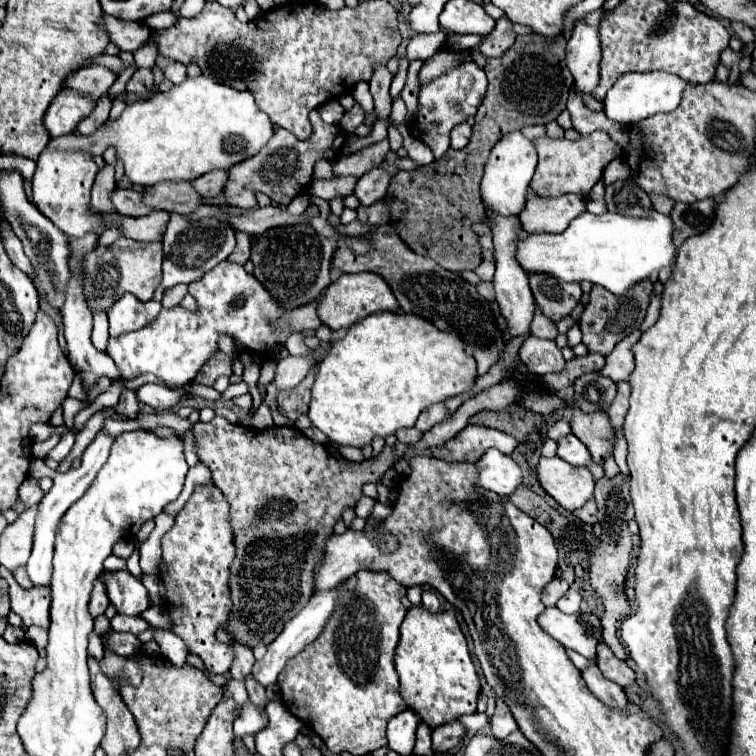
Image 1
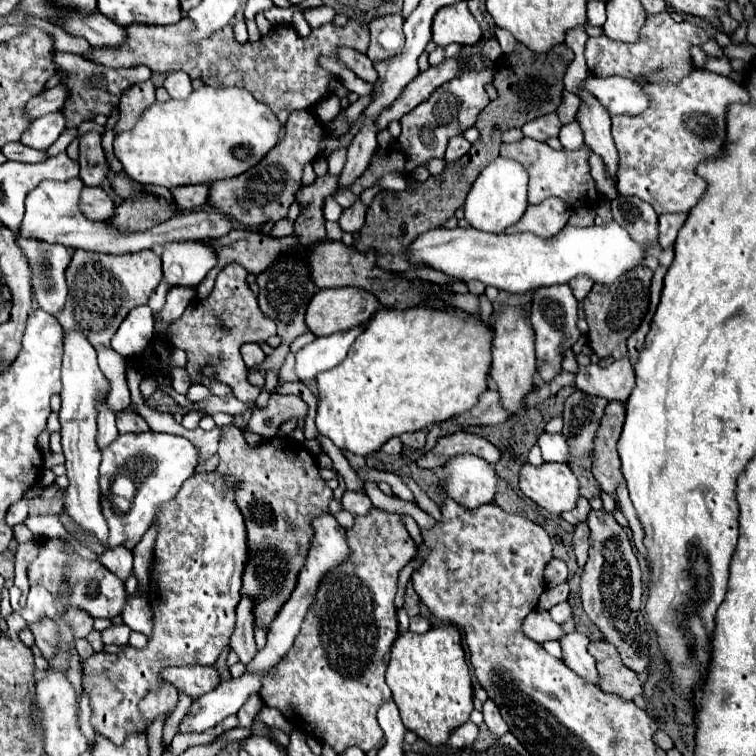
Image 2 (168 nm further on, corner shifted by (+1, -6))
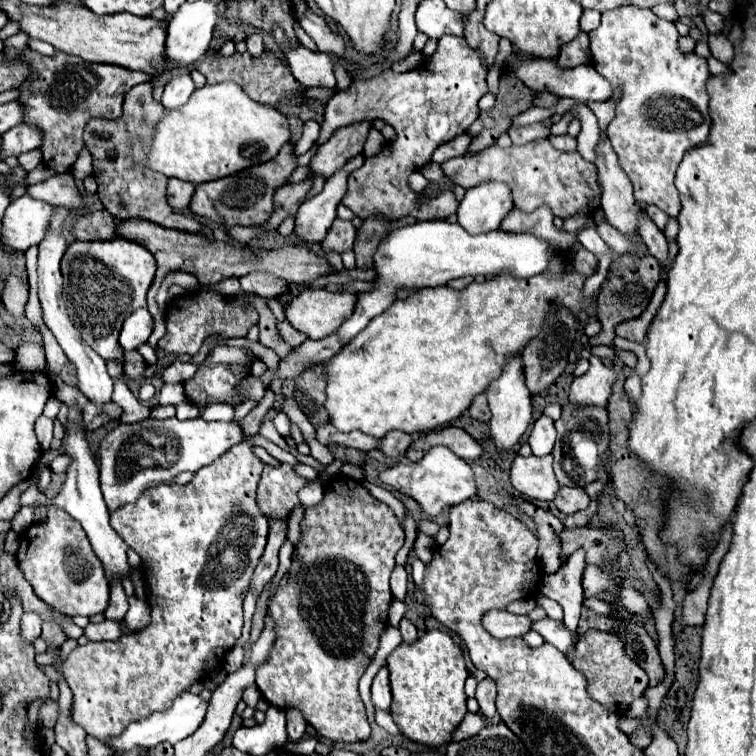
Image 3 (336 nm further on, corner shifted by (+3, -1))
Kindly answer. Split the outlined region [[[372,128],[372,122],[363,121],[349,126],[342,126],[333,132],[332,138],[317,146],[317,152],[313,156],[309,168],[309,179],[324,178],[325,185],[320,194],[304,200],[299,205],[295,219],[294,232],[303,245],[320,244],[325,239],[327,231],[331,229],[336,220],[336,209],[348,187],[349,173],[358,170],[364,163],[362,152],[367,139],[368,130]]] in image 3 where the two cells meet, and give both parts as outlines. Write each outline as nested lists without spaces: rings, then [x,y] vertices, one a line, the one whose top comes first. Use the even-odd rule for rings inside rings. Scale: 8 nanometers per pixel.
[[[368,121],[337,128],[332,138],[317,146],[317,152],[308,165],[309,179],[321,177],[330,180],[353,156],[362,155],[371,128],[372,122]]]
[[[362,155],[353,156],[351,161],[343,165],[332,179],[326,180],[320,194],[304,200],[299,205],[295,219],[294,232],[303,245],[320,244],[327,231],[336,220],[336,209],[348,187],[349,173],[358,170],[364,163]]]

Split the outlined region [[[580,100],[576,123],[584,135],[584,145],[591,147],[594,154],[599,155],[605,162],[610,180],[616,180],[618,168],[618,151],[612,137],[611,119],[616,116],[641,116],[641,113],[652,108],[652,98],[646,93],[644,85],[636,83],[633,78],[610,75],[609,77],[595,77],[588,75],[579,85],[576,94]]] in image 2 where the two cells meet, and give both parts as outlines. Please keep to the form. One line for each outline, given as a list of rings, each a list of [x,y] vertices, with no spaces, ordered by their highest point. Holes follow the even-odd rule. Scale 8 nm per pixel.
[[[589,74],[584,82],[612,118],[641,116],[641,113],[652,108],[652,98],[646,93],[644,85],[636,83],[633,78],[619,75],[595,77]]]
[[[585,82],[580,83],[576,95],[581,99],[576,123],[584,135],[584,145],[591,147],[594,154],[602,158],[610,180],[616,180],[618,151],[611,132],[612,117],[597,97],[585,87]]]

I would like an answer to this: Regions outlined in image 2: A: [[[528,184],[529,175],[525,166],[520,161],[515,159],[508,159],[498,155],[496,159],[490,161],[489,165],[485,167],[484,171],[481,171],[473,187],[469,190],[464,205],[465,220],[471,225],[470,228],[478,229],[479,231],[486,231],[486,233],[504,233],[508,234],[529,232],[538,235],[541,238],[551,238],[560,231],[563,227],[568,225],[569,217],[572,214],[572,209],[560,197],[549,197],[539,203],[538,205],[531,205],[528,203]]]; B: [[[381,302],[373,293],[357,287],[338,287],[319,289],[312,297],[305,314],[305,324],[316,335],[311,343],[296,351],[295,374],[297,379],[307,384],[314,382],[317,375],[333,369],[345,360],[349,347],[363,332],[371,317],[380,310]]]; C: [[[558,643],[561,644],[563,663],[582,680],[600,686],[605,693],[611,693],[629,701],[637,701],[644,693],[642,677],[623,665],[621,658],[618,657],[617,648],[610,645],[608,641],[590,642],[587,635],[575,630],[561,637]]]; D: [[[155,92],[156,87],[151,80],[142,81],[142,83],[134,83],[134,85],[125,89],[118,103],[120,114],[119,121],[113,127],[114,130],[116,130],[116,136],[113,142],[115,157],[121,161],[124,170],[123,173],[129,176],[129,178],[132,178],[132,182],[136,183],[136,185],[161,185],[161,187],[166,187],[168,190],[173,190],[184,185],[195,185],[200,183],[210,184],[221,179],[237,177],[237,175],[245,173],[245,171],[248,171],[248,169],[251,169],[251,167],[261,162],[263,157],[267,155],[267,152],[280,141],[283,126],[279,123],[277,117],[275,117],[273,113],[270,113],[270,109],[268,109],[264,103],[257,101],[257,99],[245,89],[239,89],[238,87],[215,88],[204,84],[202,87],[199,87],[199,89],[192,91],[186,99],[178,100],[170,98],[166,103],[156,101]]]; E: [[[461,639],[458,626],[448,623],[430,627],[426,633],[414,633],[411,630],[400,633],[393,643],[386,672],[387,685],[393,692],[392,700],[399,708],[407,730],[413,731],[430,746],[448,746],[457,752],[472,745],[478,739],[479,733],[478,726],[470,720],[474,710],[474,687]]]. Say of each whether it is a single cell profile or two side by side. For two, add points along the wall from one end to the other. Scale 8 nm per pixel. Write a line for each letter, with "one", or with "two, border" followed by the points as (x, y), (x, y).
A: two, border (529, 204), (519, 220), (506, 230)
B: two, border (364, 325), (340, 332), (316, 337)
C: two, border (590, 642), (587, 649), (594, 659), (600, 685)
D: two, border (156, 101), (137, 118), (133, 126), (116, 134)
E: two, border (470, 720), (457, 726), (447, 736), (445, 745)

